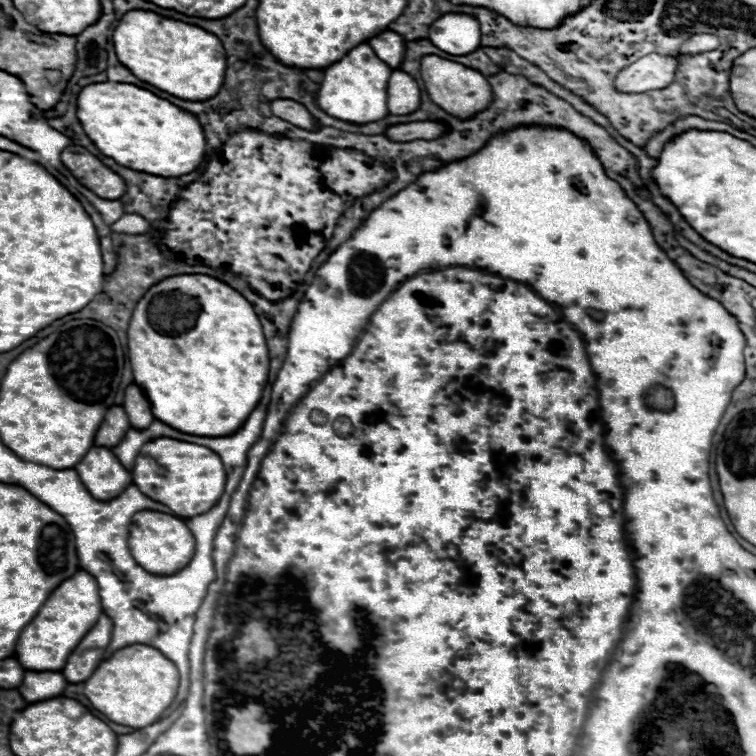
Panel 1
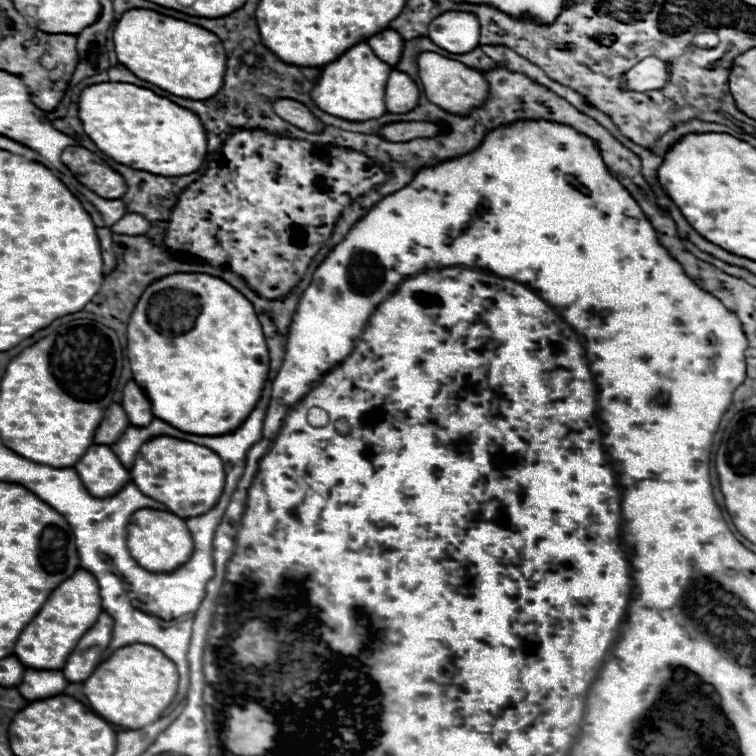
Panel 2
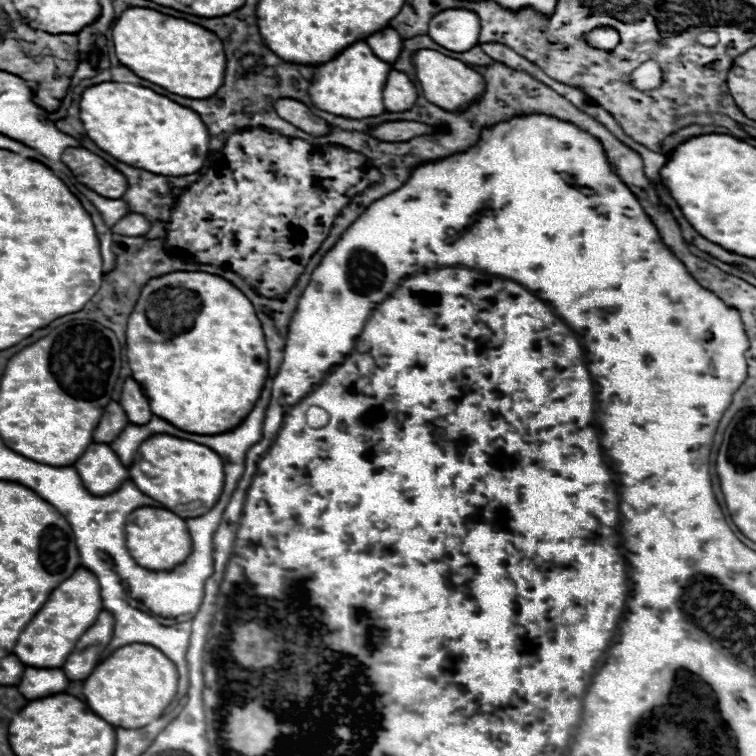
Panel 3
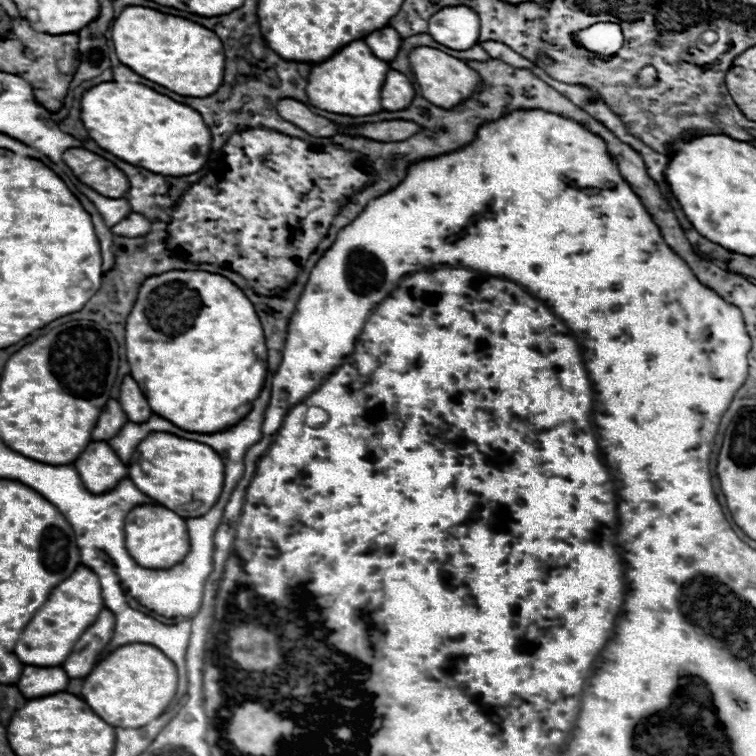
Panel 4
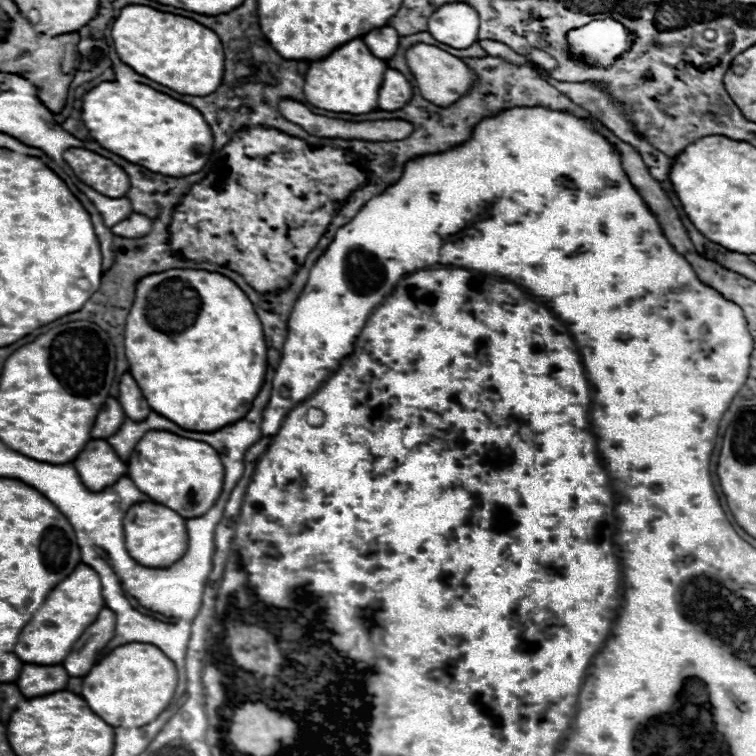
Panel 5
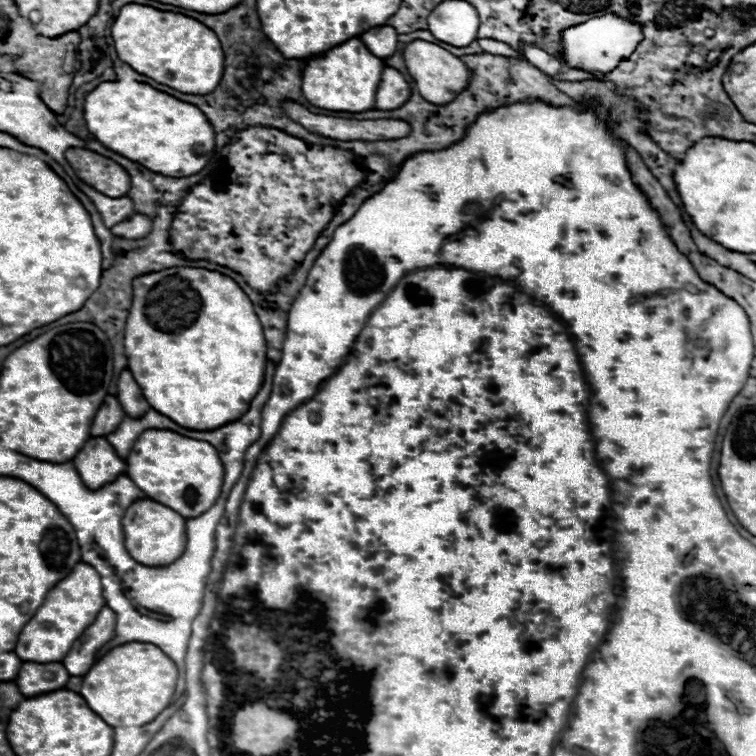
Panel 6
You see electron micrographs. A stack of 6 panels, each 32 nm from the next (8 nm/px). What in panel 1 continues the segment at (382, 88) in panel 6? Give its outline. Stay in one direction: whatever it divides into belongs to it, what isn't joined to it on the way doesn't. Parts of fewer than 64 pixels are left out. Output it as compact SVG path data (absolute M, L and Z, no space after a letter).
M394 70L388 80L388 112L390 114L410 114L420 106L420 88L416 80L402 72Z

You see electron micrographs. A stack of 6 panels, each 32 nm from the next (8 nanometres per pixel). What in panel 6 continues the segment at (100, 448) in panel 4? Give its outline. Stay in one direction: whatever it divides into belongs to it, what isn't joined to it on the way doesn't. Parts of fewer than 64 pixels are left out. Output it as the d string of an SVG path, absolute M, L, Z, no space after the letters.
M90 436L72 462L90 490L100 488L126 472L126 462L112 450L112 444L106 438Z

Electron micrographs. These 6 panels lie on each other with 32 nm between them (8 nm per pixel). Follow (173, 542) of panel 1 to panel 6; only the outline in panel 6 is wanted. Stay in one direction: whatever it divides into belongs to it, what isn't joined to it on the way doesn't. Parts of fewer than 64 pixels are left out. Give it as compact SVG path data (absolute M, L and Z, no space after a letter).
M150 498L136 500L132 506L128 506L122 528L124 528L124 544L128 554L146 566L164 566L168 562L174 562L186 546L186 518L180 518L174 510L168 510L168 506L160 506L160 502L152 502Z

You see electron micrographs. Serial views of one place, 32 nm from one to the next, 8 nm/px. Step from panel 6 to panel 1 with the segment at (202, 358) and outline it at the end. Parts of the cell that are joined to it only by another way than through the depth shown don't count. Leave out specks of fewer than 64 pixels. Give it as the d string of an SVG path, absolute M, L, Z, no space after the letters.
M176 274L150 286L138 300L128 324L128 358L134 382L152 404L160 422L200 436L228 436L236 432L262 398L268 380L268 346L252 304L226 282L206 274Z

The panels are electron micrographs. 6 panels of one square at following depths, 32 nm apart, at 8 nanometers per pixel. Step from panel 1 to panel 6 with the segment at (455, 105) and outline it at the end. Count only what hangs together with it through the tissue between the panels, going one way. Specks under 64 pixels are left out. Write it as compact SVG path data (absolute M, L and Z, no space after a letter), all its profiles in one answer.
M412 40L410 44L406 44L402 56L408 74L416 82L418 92L422 94L422 98L428 98L428 102L450 102L450 98L464 90L464 86L468 84L468 68L464 66L464 62L448 50L440 48L438 44L426 40Z

